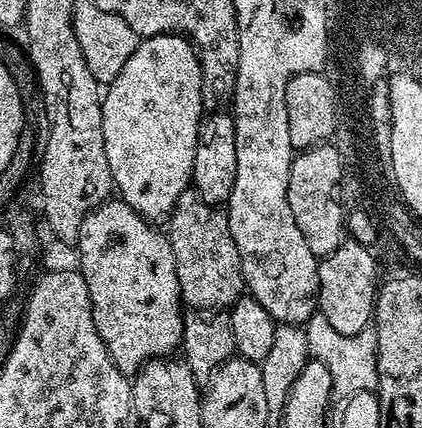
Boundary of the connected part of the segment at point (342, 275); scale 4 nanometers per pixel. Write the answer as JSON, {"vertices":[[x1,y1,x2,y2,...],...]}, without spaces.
{"vertices":[[354,239,344,240,329,256,319,262,318,312,329,319,329,323,341,335,357,335,365,331,375,315,375,294,380,284,379,269,375,257,366,244]]}

